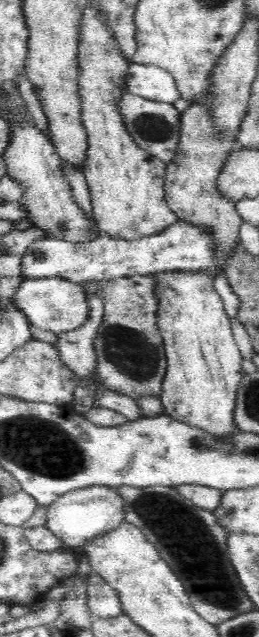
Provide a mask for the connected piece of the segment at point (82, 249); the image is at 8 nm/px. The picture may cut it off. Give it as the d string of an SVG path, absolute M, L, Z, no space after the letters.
M178 220L168 231L155 234L150 239L124 241L110 239L101 232L101 238L92 243L72 244L66 241L42 239L31 242L21 258L21 276L28 279L61 278L67 282L79 284L82 281L107 281L118 277L129 277L136 273L150 274L160 272L188 272L200 270L202 267L216 269L218 278L214 282L215 291L221 296L224 310L230 320L238 318L239 298L231 290L226 274L215 264L213 258L212 237L202 233L200 229L186 225Z

